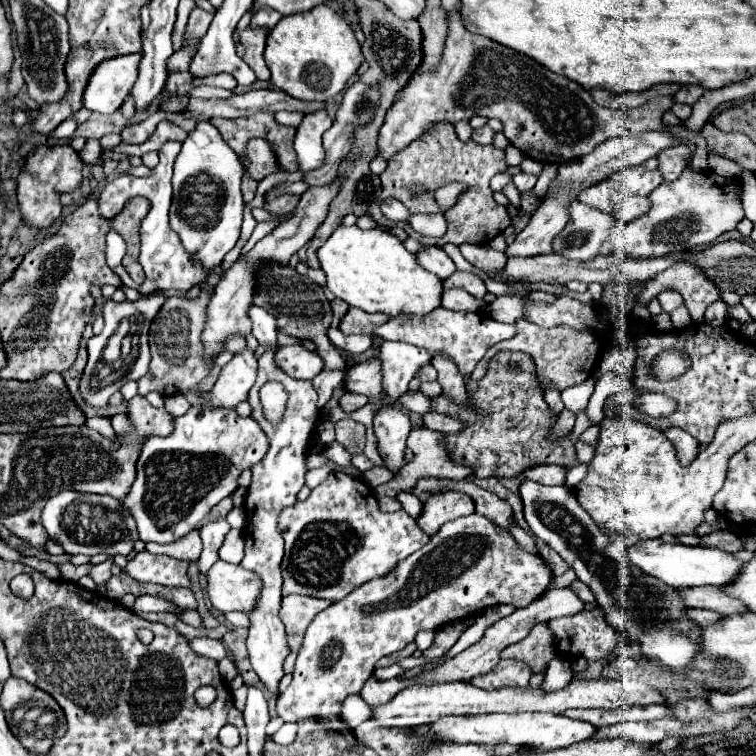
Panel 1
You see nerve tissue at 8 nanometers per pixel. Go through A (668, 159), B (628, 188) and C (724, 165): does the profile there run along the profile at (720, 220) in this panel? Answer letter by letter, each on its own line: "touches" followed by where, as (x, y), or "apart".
A: touches (679, 176)
B: touches (650, 202)
C: touches (723, 175)

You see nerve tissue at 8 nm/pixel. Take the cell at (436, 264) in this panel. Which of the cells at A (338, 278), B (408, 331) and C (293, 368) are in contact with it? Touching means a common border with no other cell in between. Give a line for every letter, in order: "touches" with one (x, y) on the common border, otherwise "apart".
A: touches (426, 269)
B: apart
C: apart

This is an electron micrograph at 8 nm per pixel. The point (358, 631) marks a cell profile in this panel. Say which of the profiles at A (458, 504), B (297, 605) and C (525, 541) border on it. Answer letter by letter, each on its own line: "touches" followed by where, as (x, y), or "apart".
A: touches (453, 520)
B: touches (304, 635)
C: touches (521, 546)

